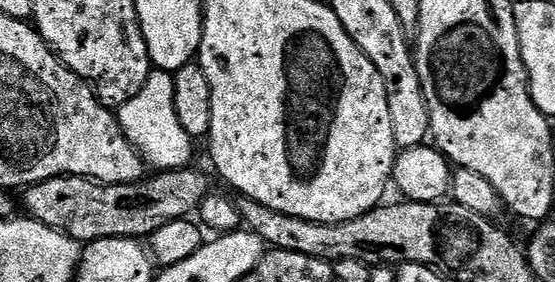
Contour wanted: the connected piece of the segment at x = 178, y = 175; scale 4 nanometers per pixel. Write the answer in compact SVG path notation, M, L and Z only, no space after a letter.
M190 170L154 173L138 183L120 185L61 175L25 188L21 192L22 199L20 195L20 207L40 225L48 225L48 229L56 229L83 245L95 243L98 239L142 241L172 221L190 219L211 194L209 177L202 171Z

